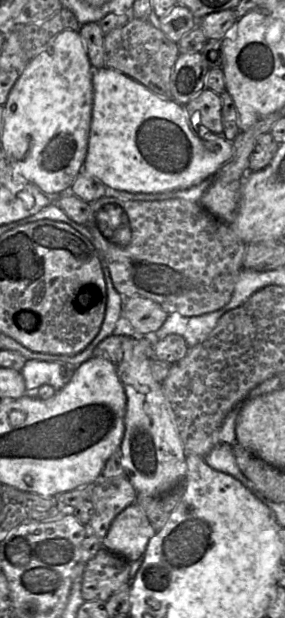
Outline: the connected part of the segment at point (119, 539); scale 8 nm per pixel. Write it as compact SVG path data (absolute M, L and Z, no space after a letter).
M134 503L114 518L103 539L103 547L134 562L144 555L155 532L145 513Z

